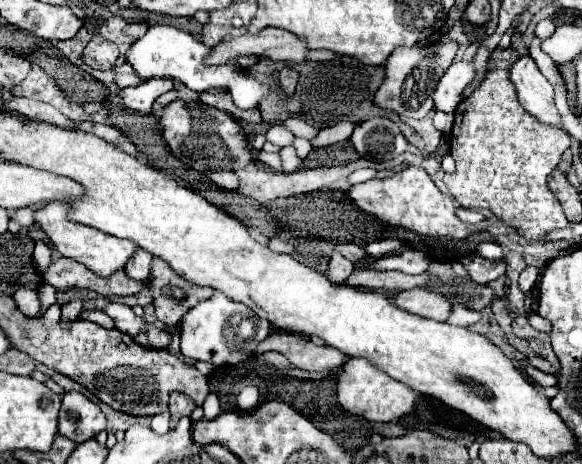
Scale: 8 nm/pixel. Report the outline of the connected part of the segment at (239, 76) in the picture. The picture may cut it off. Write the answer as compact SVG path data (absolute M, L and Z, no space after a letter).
M149 26L149 30L145 32L145 36L141 36L125 54L127 64L131 64L131 68L135 70L135 74L143 80L149 78L171 78L171 80L179 80L185 86L189 86L195 92L205 92L209 88L229 88L233 102L247 110L247 108L255 108L259 106L259 102L263 98L267 98L273 90L271 84L261 84L253 78L247 78L241 68L235 62L229 64L221 64L219 68L209 68L203 64L203 58L207 56L209 46L205 46L203 42L191 38L191 34L173 28L173 26Z

